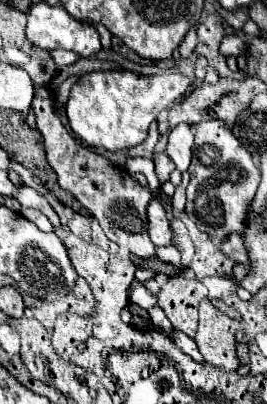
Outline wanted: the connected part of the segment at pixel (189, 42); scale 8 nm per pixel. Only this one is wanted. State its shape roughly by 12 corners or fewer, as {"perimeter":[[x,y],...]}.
{"perimeter":[[192,28],[182,40],[178,52],[182,58],[188,58],[198,40],[196,30]]}

